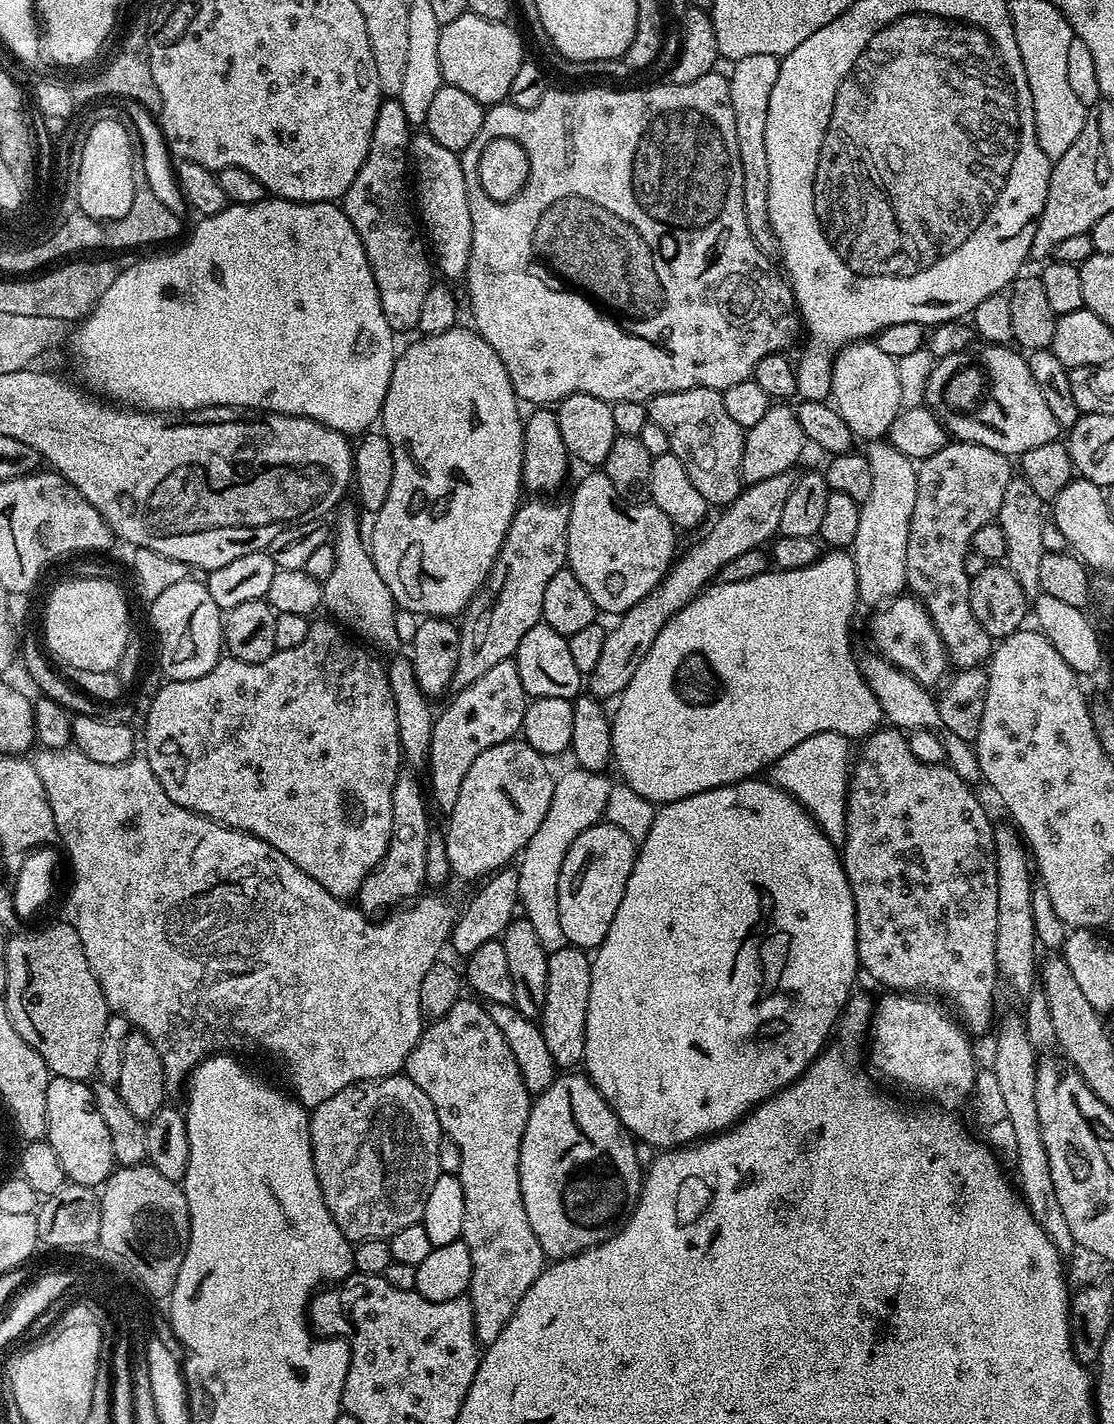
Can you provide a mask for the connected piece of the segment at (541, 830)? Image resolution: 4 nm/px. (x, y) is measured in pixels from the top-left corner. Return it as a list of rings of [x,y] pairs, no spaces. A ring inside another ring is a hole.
[[[572,766],[569,772],[555,777],[554,794],[550,798],[550,810],[546,810],[546,818],[542,818],[542,826],[534,830],[534,838],[525,846],[518,857],[518,894],[519,907],[523,919],[534,926],[538,938],[546,951],[557,952],[565,947],[566,941],[562,934],[562,925],[558,918],[558,874],[562,874],[562,862],[566,862],[566,854],[578,838],[590,826],[604,820],[606,798],[610,798],[613,786],[604,772],[591,772],[588,769]]]

